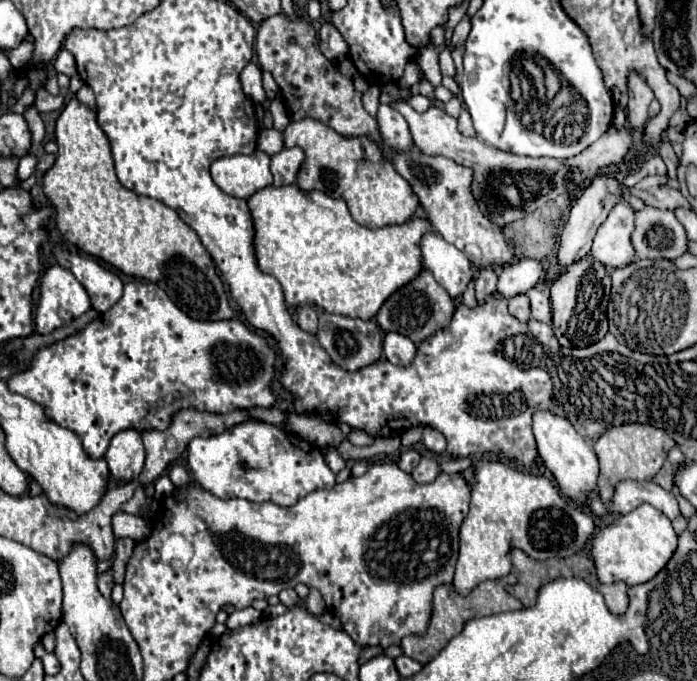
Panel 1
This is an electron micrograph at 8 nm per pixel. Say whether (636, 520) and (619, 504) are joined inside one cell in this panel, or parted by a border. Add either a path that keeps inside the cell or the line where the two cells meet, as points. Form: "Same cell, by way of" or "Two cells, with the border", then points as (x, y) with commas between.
Two cells, with the border (620, 516), (632, 512), (632, 510), (638, 508), (640, 504), (648, 503), (654, 506), (654, 508), (657, 508), (660, 512), (663, 512), (671, 521)

